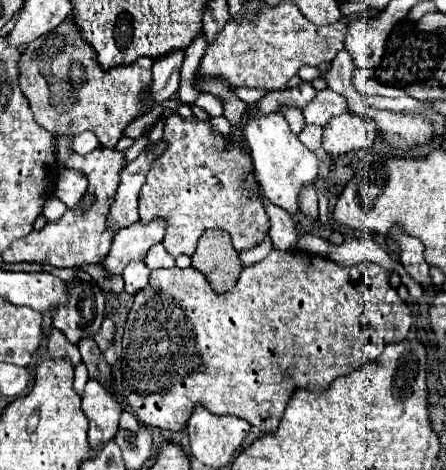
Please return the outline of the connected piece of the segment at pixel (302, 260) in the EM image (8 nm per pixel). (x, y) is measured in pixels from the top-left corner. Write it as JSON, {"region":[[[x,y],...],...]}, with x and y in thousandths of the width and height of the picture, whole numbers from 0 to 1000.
{"region":[[[614,530],[587,555],[549,570],[538,581],[538,594],[525,606],[525,615],[516,615],[507,623],[489,623],[466,602],[462,585],[435,568],[345,572],[336,581],[332,606],[300,628],[300,649],[287,666],[287,683],[278,696],[274,738],[278,738],[278,772],[283,772],[283,785],[278,785],[283,819],[274,819],[278,823],[274,836],[287,845],[287,862],[305,874],[305,887],[323,904],[381,913],[381,917],[408,917],[417,909],[426,879],[430,879],[430,866],[439,857],[453,857],[480,883],[529,883],[529,887],[552,891],[561,904],[574,904],[578,913],[587,913],[587,921],[601,921],[601,917],[619,917],[619,909],[637,883],[641,857],[650,853],[659,828],[668,828],[668,823],[686,823],[700,832],[731,828],[753,802],[803,785],[807,777],[816,777],[816,768],[843,764],[870,730],[910,721],[919,691],[924,691],[924,662],[919,662],[915,645],[906,645],[897,636],[892,619],[883,611],[874,611],[870,577],[848,568],[843,560],[807,560],[807,564],[776,568],[767,560],[753,560],[753,555],[717,547],[717,543],[700,547],[691,534],[673,534],[673,530],[623,534],[623,530]]]}

